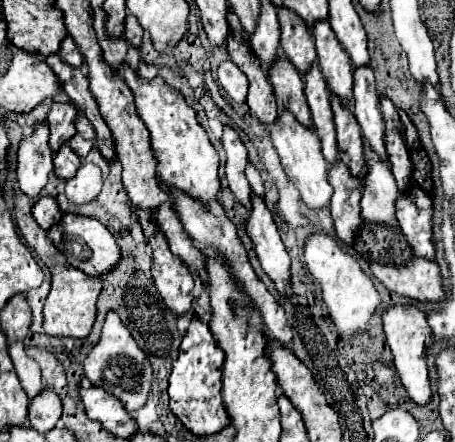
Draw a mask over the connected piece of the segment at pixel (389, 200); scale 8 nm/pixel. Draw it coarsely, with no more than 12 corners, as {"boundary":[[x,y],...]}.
{"boundary":[[366,152],[364,220],[398,228],[400,190],[390,168]]}

